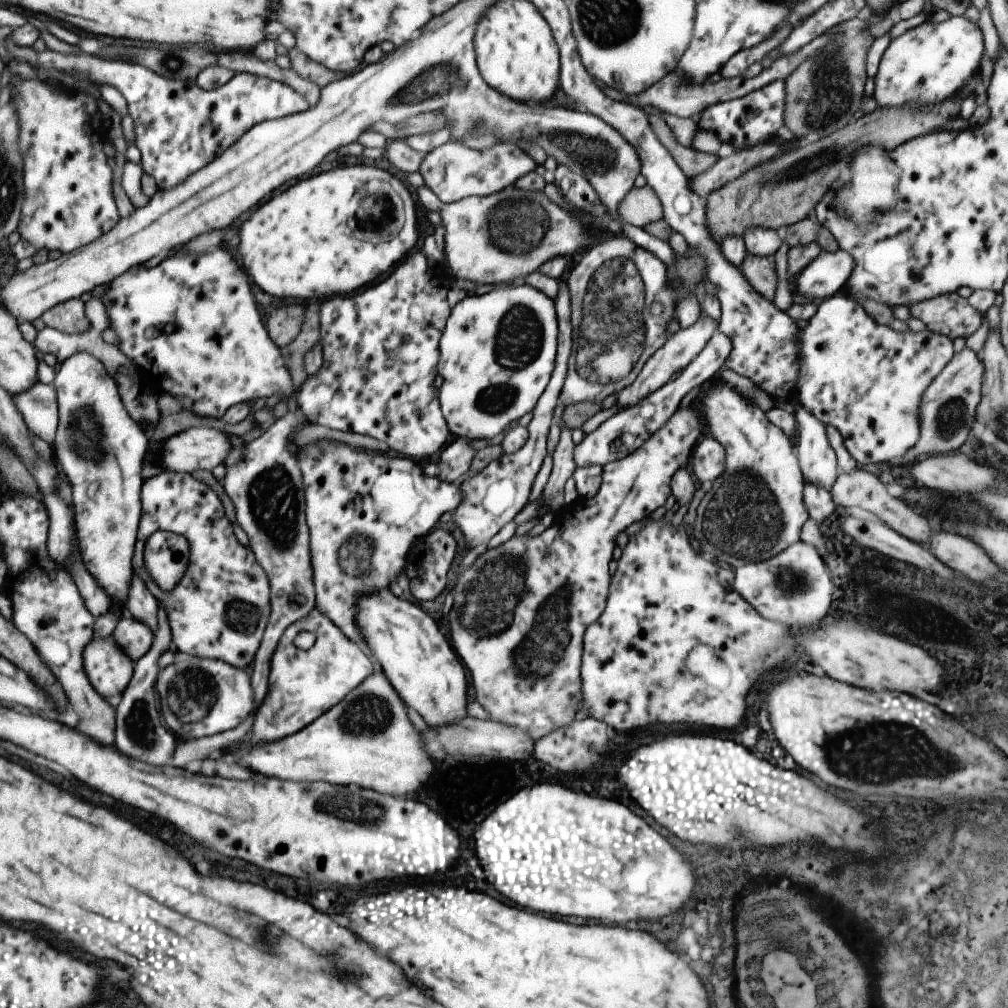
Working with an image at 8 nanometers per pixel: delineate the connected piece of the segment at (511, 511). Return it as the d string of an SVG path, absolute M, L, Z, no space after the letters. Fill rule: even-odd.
M560 284L557 295L553 299L554 310L557 320L558 336L556 345L556 356L554 361L553 373L549 380L548 386L543 390L541 396L537 400L535 407L533 408L533 416L531 421L527 424L526 430L528 438L525 440L522 448L519 448L516 452L502 455L497 461L492 461L488 466L485 466L478 474L474 476L464 476L459 480L458 488L462 493L462 502L459 507L454 511L455 523L459 527L459 530L467 542L469 550L482 542L490 540L501 528L507 524L510 520L514 520L514 517L528 504L528 496L531 492L531 486L534 481L535 475L537 474L540 466L542 465L543 458L546 457L546 438L550 424L555 420L553 412L555 406L559 404L558 395L562 388L565 376L566 376L566 363L569 356L572 354L572 327L570 324L570 301L568 291L566 290L565 284Z

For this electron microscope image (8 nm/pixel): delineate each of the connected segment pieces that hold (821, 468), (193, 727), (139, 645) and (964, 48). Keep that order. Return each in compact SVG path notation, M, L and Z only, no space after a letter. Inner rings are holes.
M802 406L795 408L793 416L797 434L794 450L803 481L830 491L838 469L826 427Z
M176 652L174 662L161 669L155 682L157 704L175 738L197 739L236 728L258 710L249 669L237 669L221 660L201 659Z
M127 615L120 616L111 637L117 647L132 661L138 660L147 653L151 647L154 634L152 631Z
M956 15L939 23L926 19L890 41L873 78L872 98L879 107L905 104L920 107L942 102L957 93L978 72L983 50L981 30L965 18Z

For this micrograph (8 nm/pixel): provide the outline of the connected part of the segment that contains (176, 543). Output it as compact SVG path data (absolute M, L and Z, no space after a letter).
M155 531L145 542L143 565L163 591L172 590L183 577L188 562L188 543L168 531Z

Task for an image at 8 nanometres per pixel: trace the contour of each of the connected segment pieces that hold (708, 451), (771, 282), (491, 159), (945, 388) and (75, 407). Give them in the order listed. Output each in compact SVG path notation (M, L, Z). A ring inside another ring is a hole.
M708 435L702 439L695 444L688 467L698 484L717 480L724 470L723 448Z
M745 254L738 270L746 282L761 296L771 301L776 287L776 272L774 270L774 256L761 257Z
M461 140L448 141L422 156L418 172L423 185L441 203L453 203L464 197L485 197L497 193L525 174L535 171L537 164L513 142L500 141L489 149L476 150L464 146Z
M964 347L961 352L953 354L951 361L933 378L933 381L925 388L921 396L920 403L920 430L919 437L914 445L915 454L918 458L923 458L923 454L944 454L957 452L958 449L966 439L969 438L971 433L976 430L974 415L976 407L981 401L980 387L982 384L982 375L984 367L973 350Z
M83 352L70 355L59 366L59 372L55 372L51 384L56 393L58 411L51 446L52 459L59 464L71 490L70 506L74 516L74 536L78 552L88 574L92 575L97 585L110 597L112 604L122 608L133 576L131 558L141 515L140 489L144 482L141 470L148 450L148 440L140 424L127 416L116 382L93 356Z

